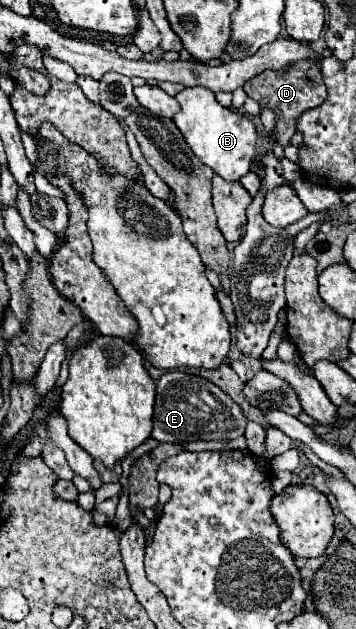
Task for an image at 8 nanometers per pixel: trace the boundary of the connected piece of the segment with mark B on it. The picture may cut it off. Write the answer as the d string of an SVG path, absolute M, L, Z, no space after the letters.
M206 87L182 89L176 95L176 101L180 103L180 111L178 115L174 115L172 121L184 135L192 153L214 173L218 173L224 181L238 181L242 175L246 175L250 171L250 163L256 157L258 141L256 125L252 123L252 119L240 111L222 107L216 101L214 93Z

